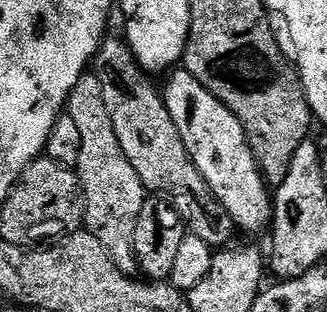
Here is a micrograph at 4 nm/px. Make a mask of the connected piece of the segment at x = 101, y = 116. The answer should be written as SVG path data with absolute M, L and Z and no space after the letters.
M85 74L81 78L70 94L66 115L74 118L82 133L82 154L78 156L74 171L84 191L84 228L108 248L118 270L136 276L134 230L138 230L138 214L142 214L146 193L142 178L138 178L134 166L130 166L130 158L122 154L118 134L114 134L114 122L110 122L110 113L102 98L102 82L98 82L96 75Z

